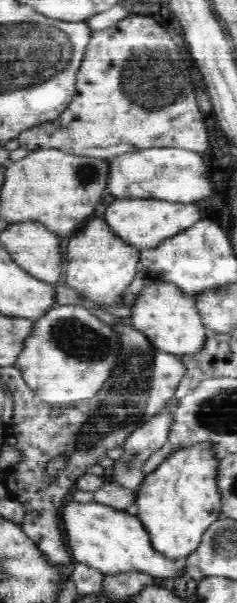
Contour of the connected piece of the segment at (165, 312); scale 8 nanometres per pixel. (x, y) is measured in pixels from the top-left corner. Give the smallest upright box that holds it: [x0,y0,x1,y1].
[132,282,208,360]

